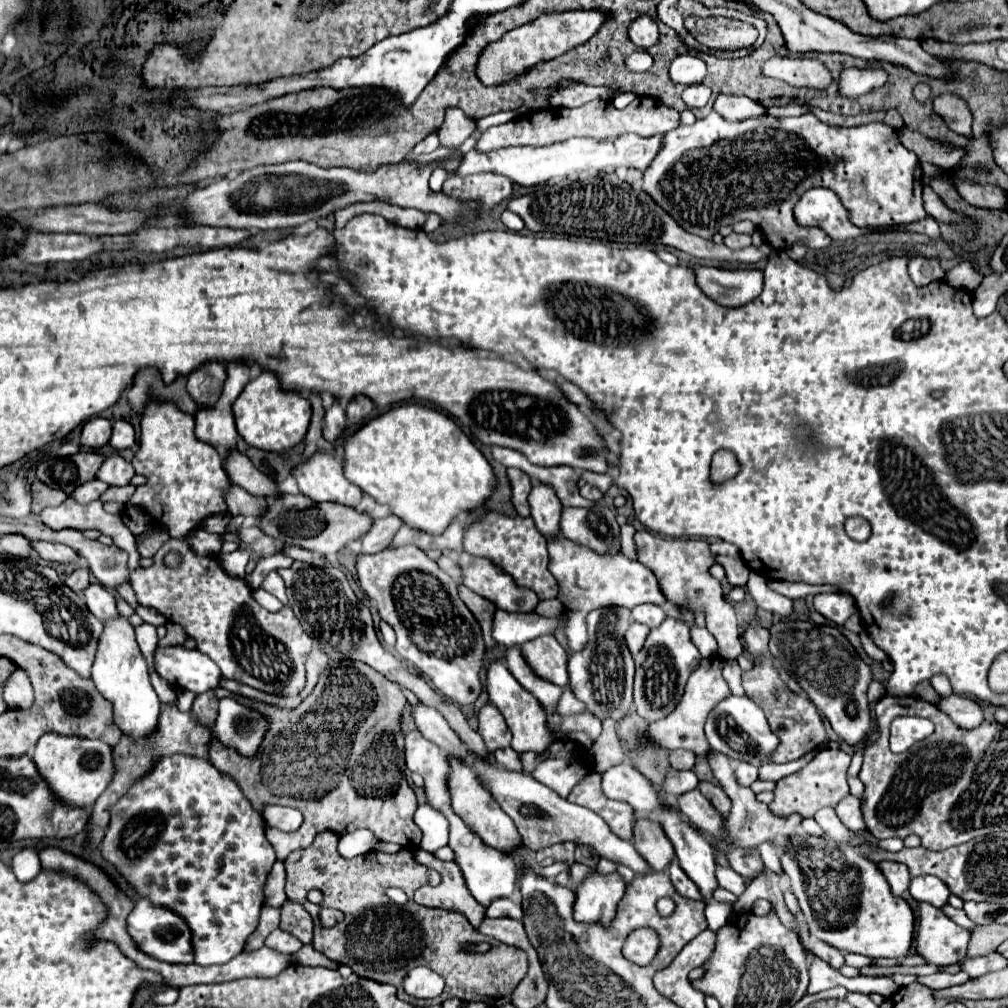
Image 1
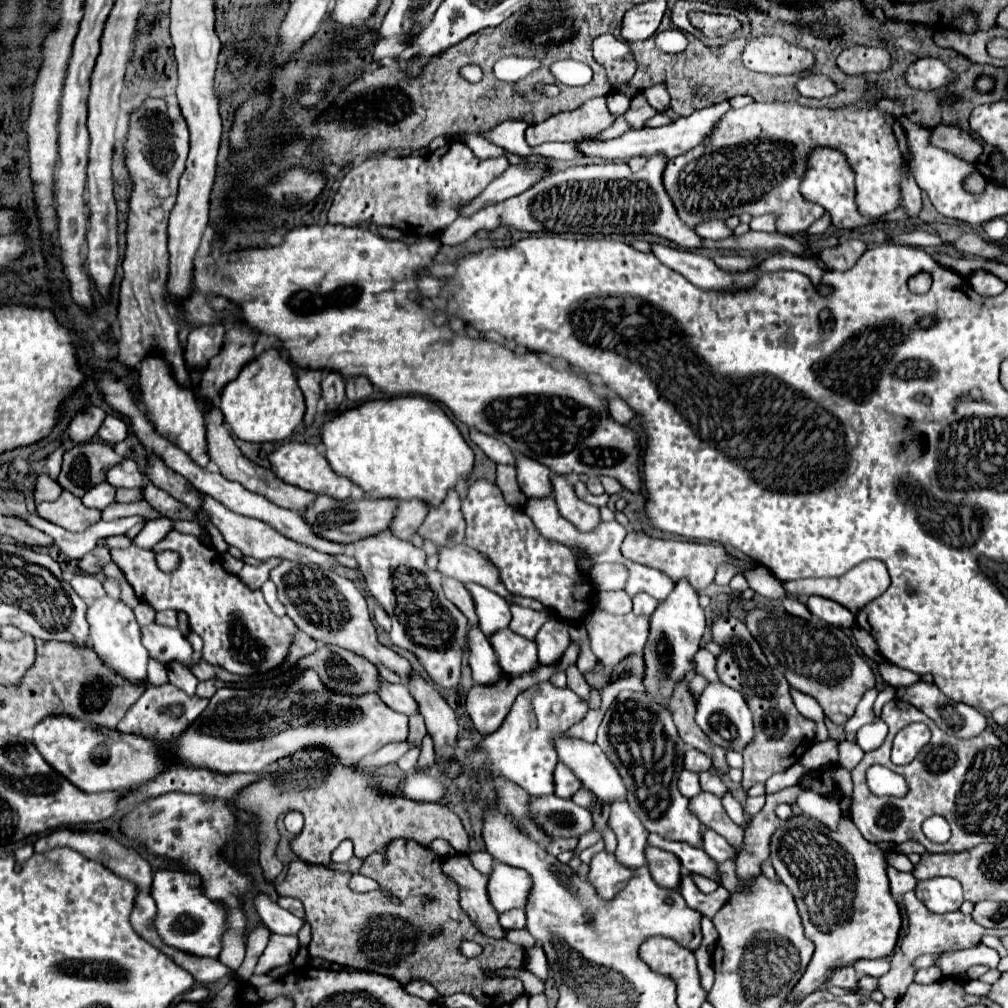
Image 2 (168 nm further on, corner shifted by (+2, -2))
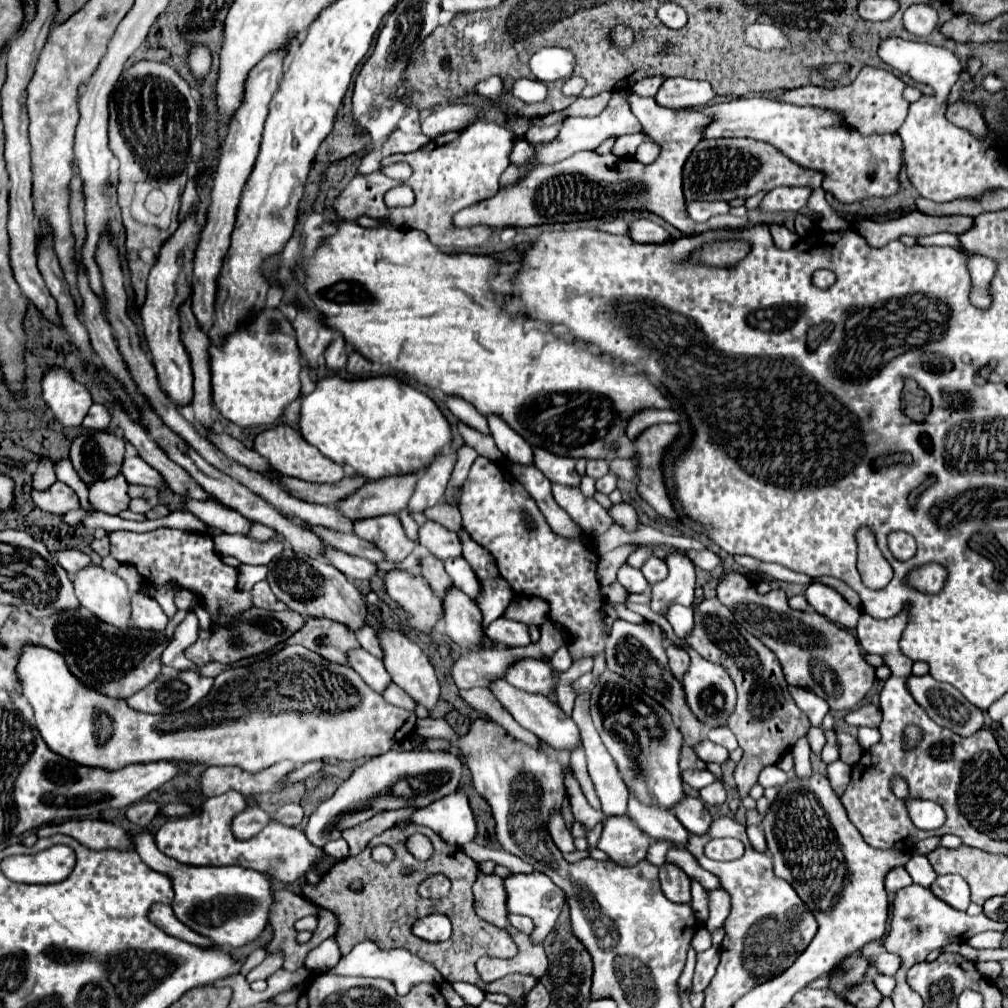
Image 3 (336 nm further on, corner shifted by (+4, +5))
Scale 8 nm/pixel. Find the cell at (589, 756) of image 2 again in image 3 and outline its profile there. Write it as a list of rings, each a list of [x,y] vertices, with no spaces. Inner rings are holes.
[[[497,679],[489,685],[491,693],[495,695],[495,699],[513,715],[513,719],[525,727],[527,731],[535,733],[541,741],[549,743],[551,747],[555,749],[569,749],[573,751],[579,743],[581,743],[581,735],[579,735],[579,729],[577,725],[573,723],[571,717],[565,717],[563,711],[551,703],[547,697],[539,695],[539,693],[527,693],[527,691],[521,691],[521,689],[515,689],[513,685],[509,685],[505,679]]]

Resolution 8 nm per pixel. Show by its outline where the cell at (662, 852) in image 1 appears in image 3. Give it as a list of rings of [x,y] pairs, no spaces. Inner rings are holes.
[[[669,863],[661,865],[659,881],[667,899],[677,903],[691,903],[691,879],[679,867]]]

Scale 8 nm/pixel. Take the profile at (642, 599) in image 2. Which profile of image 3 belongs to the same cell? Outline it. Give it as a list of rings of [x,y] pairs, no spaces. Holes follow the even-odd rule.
[[[623,563],[619,567],[619,573],[617,573],[617,581],[629,591],[629,593],[645,593],[649,589],[649,583],[647,579],[643,577],[643,573],[639,569],[633,569],[631,565]]]

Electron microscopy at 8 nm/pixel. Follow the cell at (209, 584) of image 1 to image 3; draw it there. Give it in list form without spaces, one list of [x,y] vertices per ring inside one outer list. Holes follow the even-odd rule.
[[[155,529],[147,533],[131,533],[131,531],[113,531],[111,539],[111,555],[119,563],[135,565],[145,581],[151,585],[177,583],[189,591],[195,591],[201,597],[201,603],[211,615],[211,621],[227,623],[233,615],[249,609],[251,593],[237,589],[237,569],[229,567],[221,561],[221,557],[213,549],[213,539],[209,533],[193,533],[181,529]]]

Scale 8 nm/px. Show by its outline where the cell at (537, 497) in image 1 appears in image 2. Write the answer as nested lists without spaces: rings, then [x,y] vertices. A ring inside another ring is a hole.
[[[525,456],[517,458],[515,468],[517,468],[519,488],[527,498],[547,498],[553,494],[549,468],[545,468],[543,464],[539,464],[531,458],[525,458]]]

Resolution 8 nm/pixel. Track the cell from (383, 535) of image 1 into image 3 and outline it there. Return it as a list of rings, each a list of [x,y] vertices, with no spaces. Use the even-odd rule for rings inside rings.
[[[439,453],[435,461],[431,461],[431,467],[423,469],[415,487],[415,493],[407,505],[409,511],[425,511],[427,507],[433,507],[443,499],[443,493],[447,489],[447,481],[451,479],[451,469],[455,465],[453,453]]]

